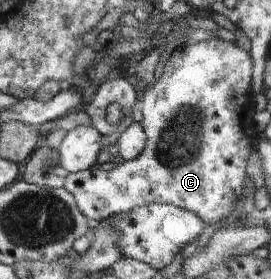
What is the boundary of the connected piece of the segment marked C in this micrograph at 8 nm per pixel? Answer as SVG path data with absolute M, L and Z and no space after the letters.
M207 38L207 40L201 40L197 44L189 42L189 50L181 50L179 48L179 54L175 54L175 62L171 62L171 70L165 70L165 74L160 77L160 80L155 80L152 85L146 87L143 94L143 100L140 101L140 110L142 111L143 118L141 118L141 126L146 131L146 148L143 152L135 158L135 160L124 161L123 164L116 165L115 168L109 171L101 170L99 165L82 170L76 173L69 173L66 176L66 181L63 182L65 190L70 191L74 198L77 200L78 209L82 211L87 218L90 218L94 223L98 221L106 220L109 217L113 217L114 214L121 214L129 212L135 208L141 206L149 206L154 203L161 204L174 204L178 207L183 207L185 210L194 211L202 217L203 222L207 223L207 226L215 226L221 228L227 226L227 222L221 222L221 220L227 220L231 216L231 212L235 210L235 202L237 198L241 196L243 192L243 186L245 186L245 166L247 166L247 158L251 154L251 142L253 138L243 138L247 132L247 126L251 128L253 122L251 120L245 120L245 104L249 102L247 100L247 94L249 94L249 88L251 88L251 68L254 68L254 62L251 62L251 56L249 52L245 52L243 48L239 48L237 44L233 44L233 41L217 40L217 38Z

